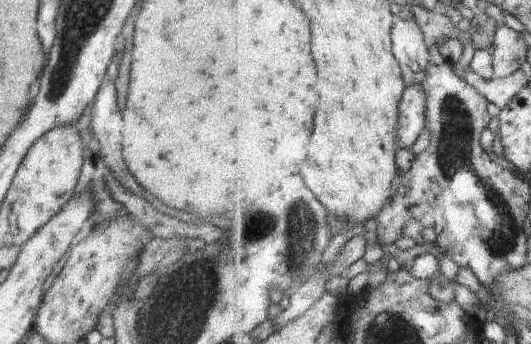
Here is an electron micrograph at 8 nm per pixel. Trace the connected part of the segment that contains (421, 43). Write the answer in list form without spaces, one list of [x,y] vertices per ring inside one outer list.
[[[398,18],[393,38],[395,55],[402,62],[407,87],[415,83],[424,85],[432,58],[423,28],[415,18],[411,20]]]

